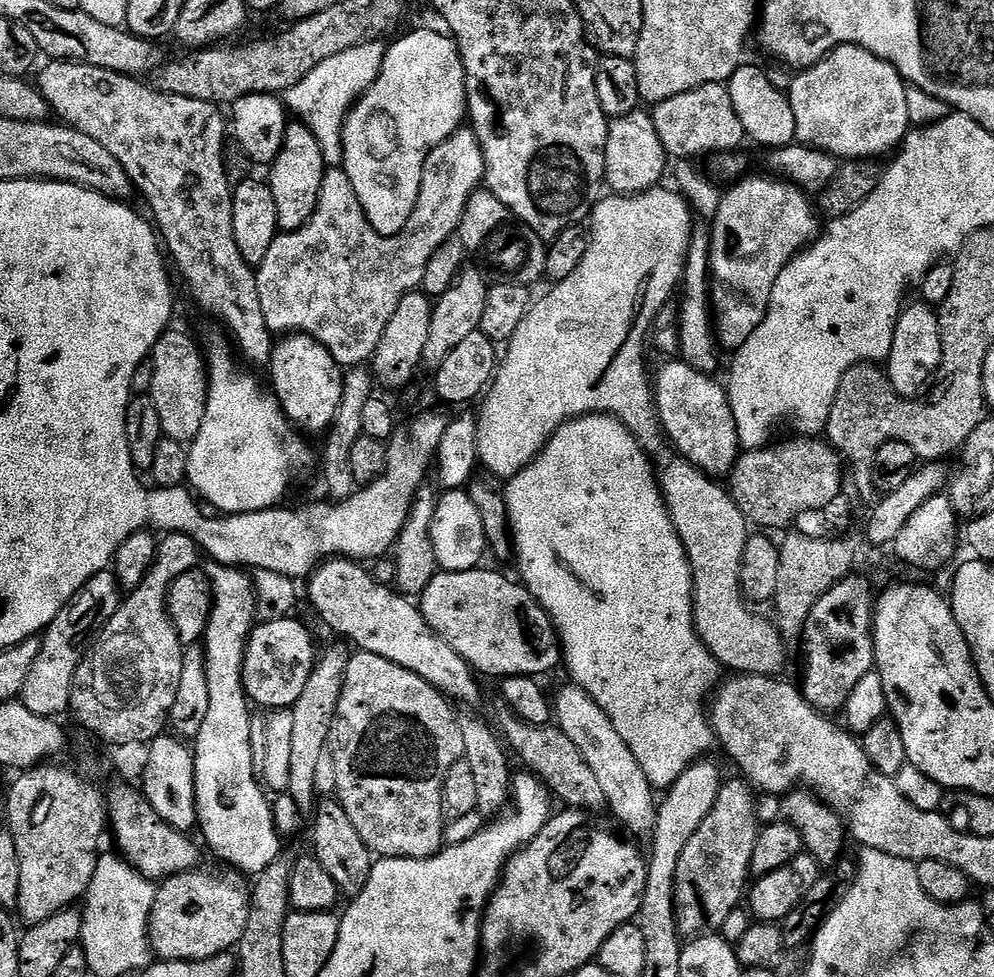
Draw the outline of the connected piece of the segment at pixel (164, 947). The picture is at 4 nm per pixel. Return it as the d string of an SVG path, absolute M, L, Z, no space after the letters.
M224 870L228 872L200 871L179 872L177 876L169 876L156 889L154 906L152 907L150 922L148 923L148 941L152 943L153 953L160 960L209 960L215 956L221 956L224 952L232 952L239 945L242 934L246 930L246 918L250 918L250 898L252 897L252 884L249 877L245 873L235 870Z

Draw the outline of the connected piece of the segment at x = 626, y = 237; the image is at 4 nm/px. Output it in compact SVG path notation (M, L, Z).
M664 186L651 188L648 192L643 192L637 196L608 194L601 199L600 203L592 209L588 249L586 250L586 258L582 258L582 266L578 266L578 270L574 270L574 274L570 274L570 278L559 281L553 287L556 289L545 300L537 299L533 303L531 310L526 314L526 318L522 318L522 323L519 324L518 330L514 330L511 340L507 341L506 349L508 348L508 353L505 356L503 353L496 370L496 378L492 381L486 395L483 397L482 405L484 404L484 409L478 412L478 421L476 423L478 426L478 454L480 455L480 464L483 471L484 468L488 471L485 473L491 474L496 478L501 478L500 476L511 478L519 474L524 467L531 464L544 451L544 448L548 445L548 440L568 420L577 420L579 416L590 416L593 414L614 416L617 420L621 420L634 433L640 445L648 453L654 465L656 481L660 484L660 492L664 496L668 513L678 530L678 534L682 538L682 546L688 555L690 570L692 571L692 581L694 582L694 622L696 623L696 633L702 638L704 647L710 650L710 654L714 654L714 658L721 666L727 669L727 671L729 668L729 673L776 678L783 673L780 671L784 668L784 647L786 647L786 641L781 636L779 628L776 627L771 619L763 620L762 617L755 616L751 612L753 609L750 607L748 601L744 599L743 592L740 589L743 552L746 550L750 535L748 519L744 517L742 510L738 510L738 506L732 500L731 491L723 483L717 482L713 477L706 476L697 470L666 439L664 430L660 426L660 415L656 409L654 384L650 379L650 372L648 376L647 366L644 365L644 339L647 336L649 339L650 333L657 323L657 321L655 322L656 315L667 306L668 299L672 296L672 291L675 288L677 291L684 279L684 263L688 257L688 247L690 246L693 227L694 213L689 207L687 200L676 190L667 192Z

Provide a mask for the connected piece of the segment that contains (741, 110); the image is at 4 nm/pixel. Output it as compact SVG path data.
M745 62L740 65L726 85L730 102L734 102L734 111L742 122L745 137L754 140L765 149L784 148L795 143L796 130L794 106L788 100L787 91L778 89L770 82L767 71L758 65Z

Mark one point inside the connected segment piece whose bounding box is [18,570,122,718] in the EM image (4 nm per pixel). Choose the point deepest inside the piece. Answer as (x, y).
(47, 691)

